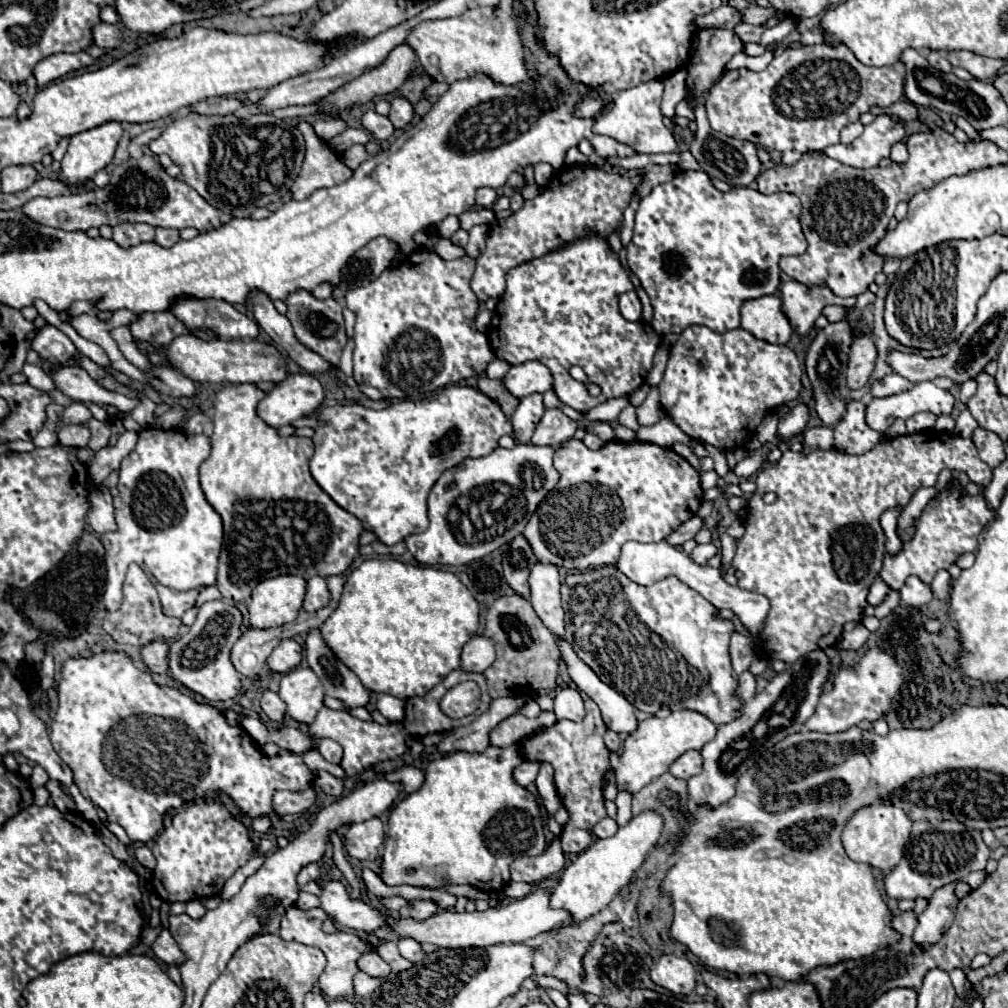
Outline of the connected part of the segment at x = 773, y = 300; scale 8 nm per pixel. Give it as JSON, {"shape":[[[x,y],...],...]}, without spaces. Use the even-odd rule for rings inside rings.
{"shape":[[[765,295],[743,303],[741,327],[757,339],[775,345],[785,345],[793,335],[793,327],[783,313],[783,301],[777,295]]]}

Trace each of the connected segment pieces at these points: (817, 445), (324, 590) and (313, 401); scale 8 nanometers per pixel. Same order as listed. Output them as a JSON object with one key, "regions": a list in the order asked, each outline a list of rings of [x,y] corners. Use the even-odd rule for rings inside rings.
{"regions":[[[[813,427],[803,433],[803,453],[815,449],[831,449],[833,447],[833,429],[831,427]]],[[[311,577],[307,579],[307,595],[303,601],[303,609],[305,611],[317,611],[321,607],[327,607],[331,603],[331,593],[327,587],[327,579],[325,577]]],[[[287,373],[257,405],[257,415],[271,427],[289,425],[291,421],[311,415],[325,399],[321,383],[309,373]]]]}

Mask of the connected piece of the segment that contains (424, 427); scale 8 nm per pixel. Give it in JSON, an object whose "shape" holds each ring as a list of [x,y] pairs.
{"shape":[[[451,385],[441,393],[445,399],[425,401],[393,401],[387,409],[373,411],[357,403],[321,407],[317,419],[321,421],[313,433],[315,453],[309,461],[309,469],[317,485],[345,511],[355,515],[365,531],[375,533],[377,541],[385,545],[397,545],[409,535],[423,533],[427,529],[427,495],[433,483],[447,471],[463,463],[467,457],[485,457],[495,447],[499,437],[511,435],[511,423],[477,389],[467,385]]]}

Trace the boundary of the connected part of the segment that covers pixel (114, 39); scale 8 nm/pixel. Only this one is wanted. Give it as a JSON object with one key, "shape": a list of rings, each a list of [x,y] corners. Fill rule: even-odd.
{"shape":[[[99,23],[99,27],[95,27],[93,39],[95,39],[95,43],[97,43],[99,47],[103,47],[103,49],[119,47],[119,45],[125,41],[125,37],[123,37],[123,33],[119,31],[119,27],[117,27],[117,25],[107,25],[107,23]]]}

